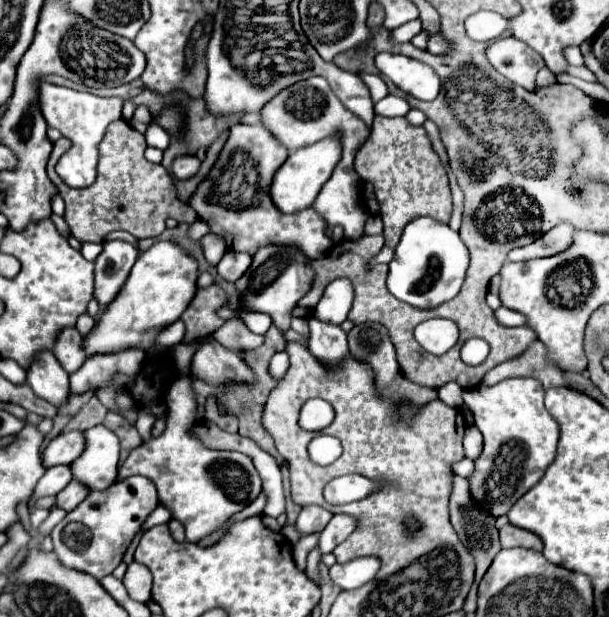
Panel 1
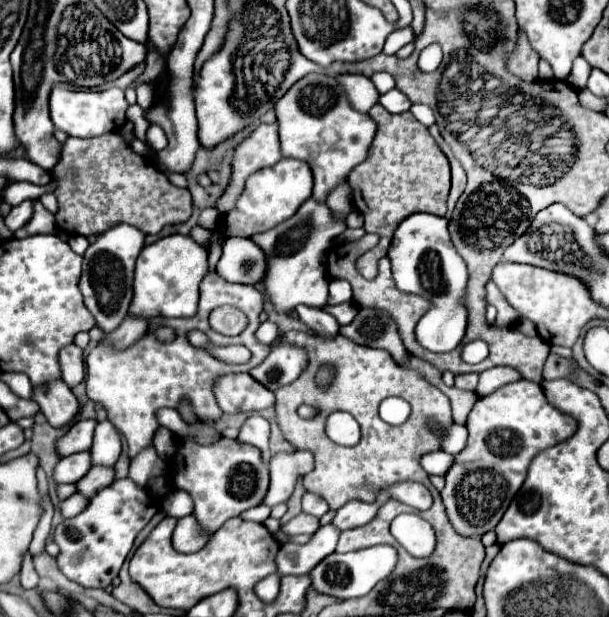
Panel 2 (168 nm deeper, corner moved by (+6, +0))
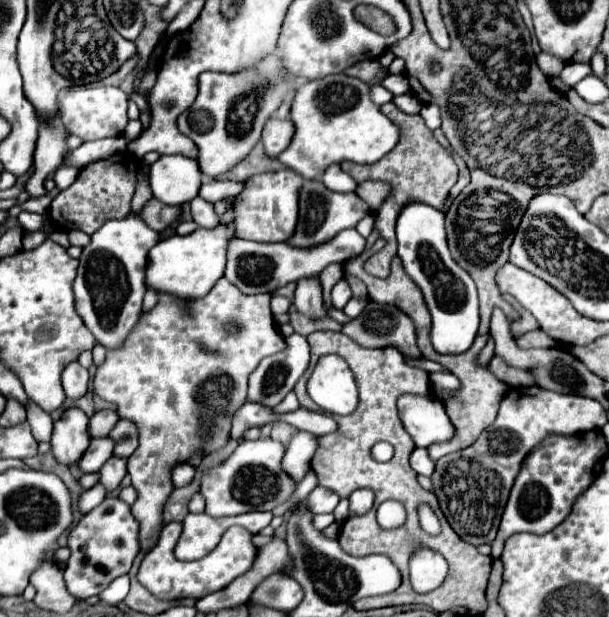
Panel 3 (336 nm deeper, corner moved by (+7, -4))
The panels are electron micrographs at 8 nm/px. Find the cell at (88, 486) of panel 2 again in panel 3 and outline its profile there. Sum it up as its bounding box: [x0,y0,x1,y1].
[100,458,128,492]

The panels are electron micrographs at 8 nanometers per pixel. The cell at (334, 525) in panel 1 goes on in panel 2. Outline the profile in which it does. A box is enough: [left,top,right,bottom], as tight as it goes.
[331,502,379,532]

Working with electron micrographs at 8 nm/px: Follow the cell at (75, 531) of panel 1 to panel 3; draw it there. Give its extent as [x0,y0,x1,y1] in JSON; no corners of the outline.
[64,496,140,600]

